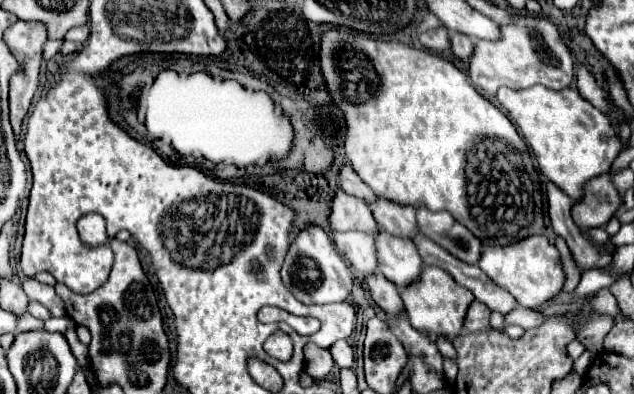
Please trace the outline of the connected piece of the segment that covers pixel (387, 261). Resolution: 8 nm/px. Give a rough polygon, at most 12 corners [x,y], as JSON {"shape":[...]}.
{"shape":[[375,235],[379,273],[405,287],[423,263],[413,241]]}

